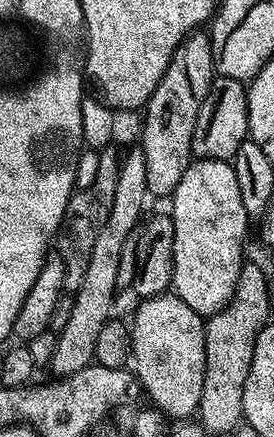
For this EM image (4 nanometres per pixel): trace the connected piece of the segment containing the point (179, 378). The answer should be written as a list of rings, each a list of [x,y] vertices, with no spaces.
[[[174,293],[154,295],[152,299],[142,300],[138,304],[135,316],[129,319],[131,335],[130,358],[133,360],[133,374],[138,379],[140,388],[152,399],[154,406],[164,416],[175,421],[183,421],[194,416],[199,410],[201,389],[205,381],[205,319],[198,315],[185,301],[181,301]]]

